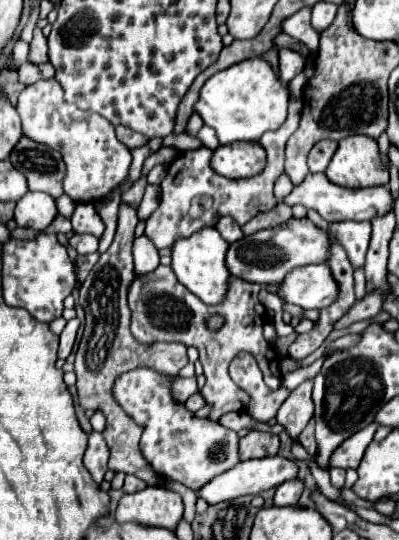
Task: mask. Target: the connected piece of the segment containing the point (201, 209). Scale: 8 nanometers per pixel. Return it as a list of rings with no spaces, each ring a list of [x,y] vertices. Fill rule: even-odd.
[[[293,102],[289,104],[289,114],[287,120],[281,124],[281,128],[265,132],[261,136],[261,142],[277,142],[277,148],[269,148],[269,160],[267,166],[261,174],[245,180],[229,180],[217,174],[211,168],[211,157],[213,151],[209,148],[199,148],[197,152],[183,152],[179,154],[169,166],[167,166],[167,176],[161,182],[161,202],[159,208],[147,218],[145,234],[149,240],[161,250],[161,248],[171,248],[177,240],[191,236],[193,232],[199,232],[203,228],[215,226],[215,222],[223,216],[231,216],[239,226],[243,226],[247,220],[257,216],[259,212],[271,210],[277,200],[273,196],[273,184],[275,180],[283,174],[283,164],[285,164],[285,142],[289,136],[297,130],[301,116],[301,104]]]

